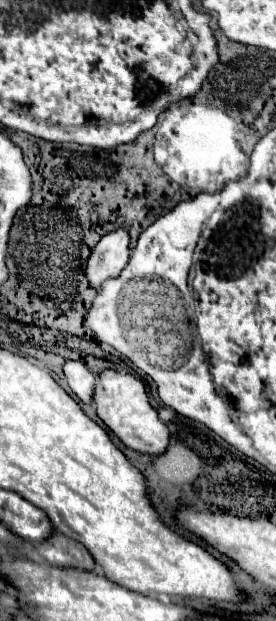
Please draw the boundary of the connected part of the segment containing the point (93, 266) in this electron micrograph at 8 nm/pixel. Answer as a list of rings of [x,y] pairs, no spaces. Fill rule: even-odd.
[[[118,228],[108,232],[92,250],[92,256],[86,264],[86,278],[94,288],[98,288],[104,280],[116,278],[130,256],[130,234],[126,228]]]

